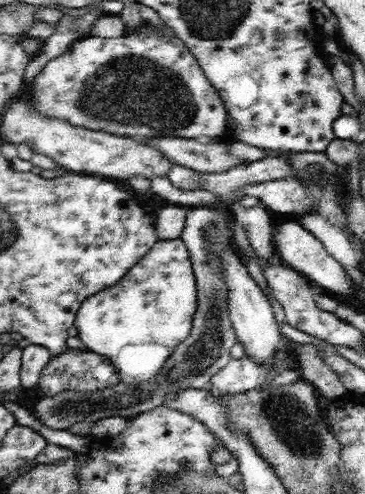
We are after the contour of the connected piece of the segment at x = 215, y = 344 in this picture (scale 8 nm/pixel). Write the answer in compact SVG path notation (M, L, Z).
M189 207L186 226L181 237L185 239L185 243L189 247L190 256L193 259L194 273L197 275L198 310L194 315L193 327L188 338L185 338L174 349L174 352L168 357L164 366L162 366L154 376L150 376L150 378L146 378L146 380L138 380L138 382L126 382L120 379L120 382L96 388L96 390L80 391L70 389L62 390L62 392L50 396L44 395L34 402L32 409L29 411L29 413L32 414L32 419L36 419L36 421L40 423L40 427L46 427L54 431L70 430L74 424L84 422L84 420L96 422L103 418L114 417L131 419L135 415L168 404L168 402L180 392L185 392L185 390L188 389L200 390L204 387L209 387L212 378L231 361L231 348L237 340L237 334L233 329L228 314L226 283L223 281L222 267L220 267L219 264L218 253L215 252L219 247L224 246L226 242L231 240L232 228L232 221L224 219L224 213L218 210L214 212L212 209Z

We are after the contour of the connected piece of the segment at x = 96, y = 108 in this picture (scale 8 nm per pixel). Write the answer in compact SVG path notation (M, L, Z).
M145 23L138 31L132 31L120 38L100 38L88 37L78 38L72 42L70 48L60 56L56 56L42 68L42 71L34 78L30 84L29 91L32 94L30 102L30 113L34 117L46 117L46 120L58 120L66 122L76 128L86 128L106 132L107 134L118 135L122 137L132 137L138 142L149 140L156 142L164 138L182 138L196 139L200 136L211 137L212 140L221 140L227 130L230 129L228 122L228 109L226 108L223 98L217 93L216 87L207 79L207 76L199 66L195 55L188 49L187 44L178 38L172 27L160 26L160 28L149 27Z

